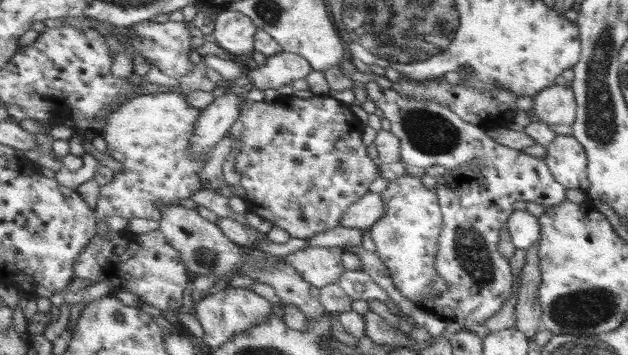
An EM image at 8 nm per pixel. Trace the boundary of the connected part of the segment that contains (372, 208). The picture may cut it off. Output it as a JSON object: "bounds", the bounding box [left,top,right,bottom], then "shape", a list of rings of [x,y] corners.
{"bounds":[343,193,386,229],"shape":[[[368,193],[350,208],[343,224],[350,228],[371,229],[386,214],[386,201],[380,193]]]}

